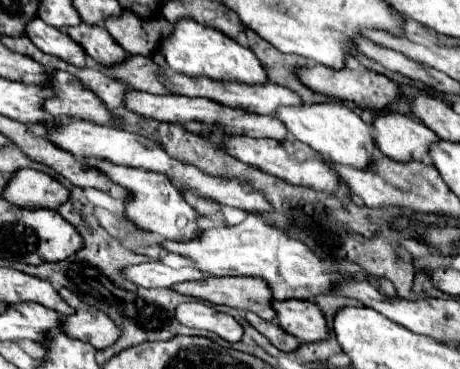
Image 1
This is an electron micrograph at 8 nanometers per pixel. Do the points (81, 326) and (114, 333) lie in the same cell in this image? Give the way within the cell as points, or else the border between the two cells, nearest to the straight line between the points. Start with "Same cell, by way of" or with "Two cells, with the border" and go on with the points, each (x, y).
Same cell, by way of (97, 327)

